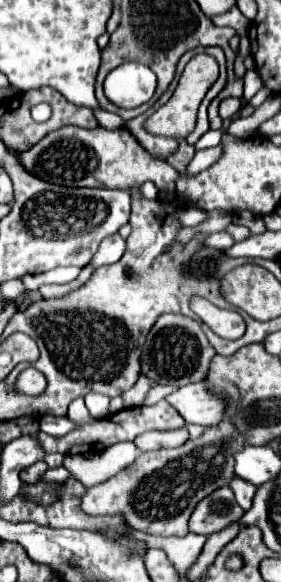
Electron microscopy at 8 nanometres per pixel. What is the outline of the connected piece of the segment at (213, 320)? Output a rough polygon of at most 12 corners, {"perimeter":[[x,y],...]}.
{"perimeter":[[194,299],[192,311],[220,337],[244,335],[244,319],[206,299]]}

